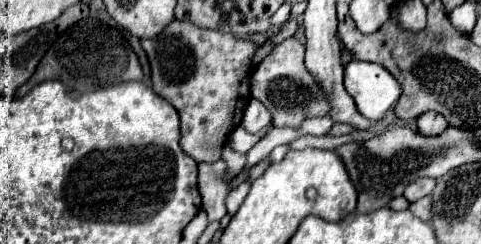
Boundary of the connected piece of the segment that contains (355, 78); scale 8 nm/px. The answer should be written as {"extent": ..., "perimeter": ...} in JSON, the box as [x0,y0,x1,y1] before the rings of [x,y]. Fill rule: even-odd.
{"extent":[345,61,401,121],"perimeter":[[[351,61],[345,67],[345,89],[353,97],[359,113],[379,121],[399,101],[401,85],[377,63]]]}

